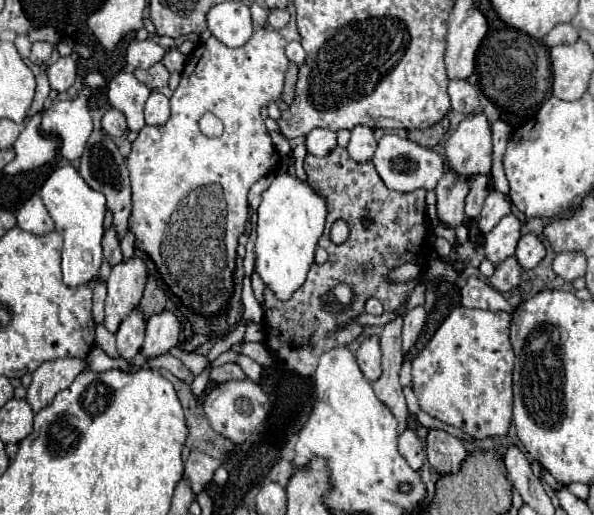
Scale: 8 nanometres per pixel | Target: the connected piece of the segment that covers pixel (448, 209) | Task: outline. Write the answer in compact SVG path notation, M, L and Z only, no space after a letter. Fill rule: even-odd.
M445 171L437 183L437 215L443 223L457 227L465 219L465 197L469 193L471 177L459 175L455 171Z

